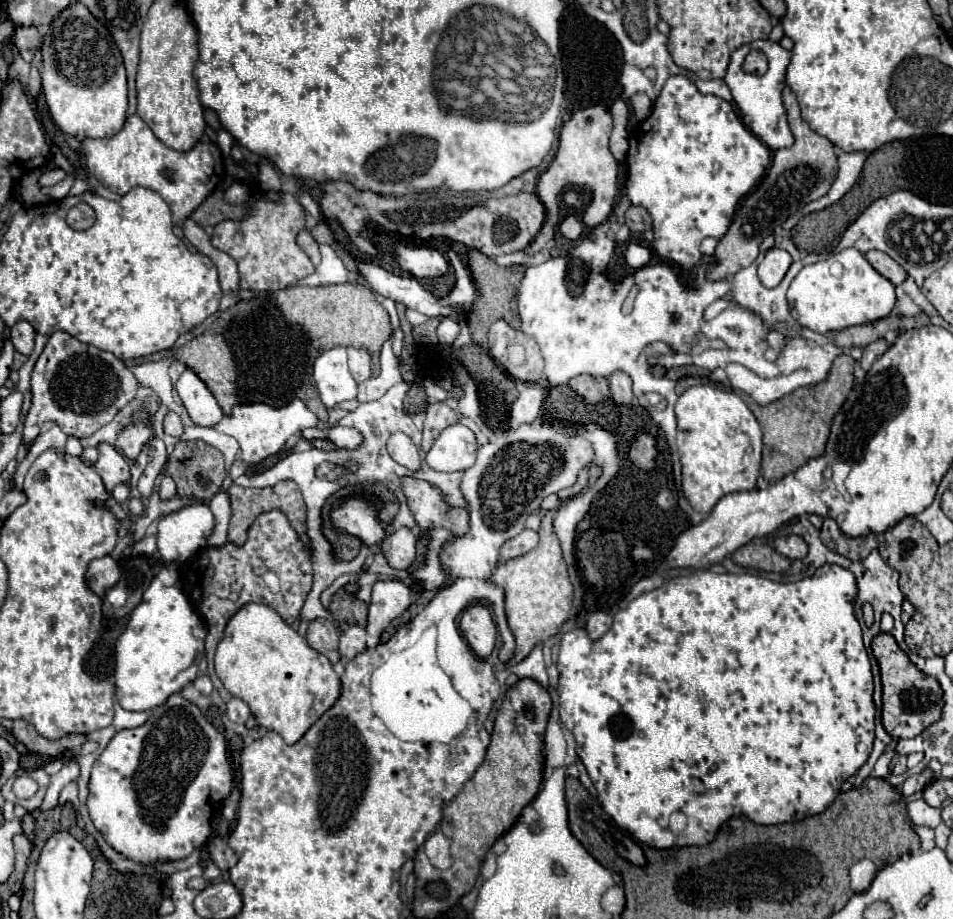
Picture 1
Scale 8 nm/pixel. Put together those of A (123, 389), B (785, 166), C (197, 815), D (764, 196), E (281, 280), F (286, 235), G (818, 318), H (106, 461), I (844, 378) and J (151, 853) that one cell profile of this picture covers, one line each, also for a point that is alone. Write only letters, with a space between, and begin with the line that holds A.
A
B D
C J
E F
G
H
I

